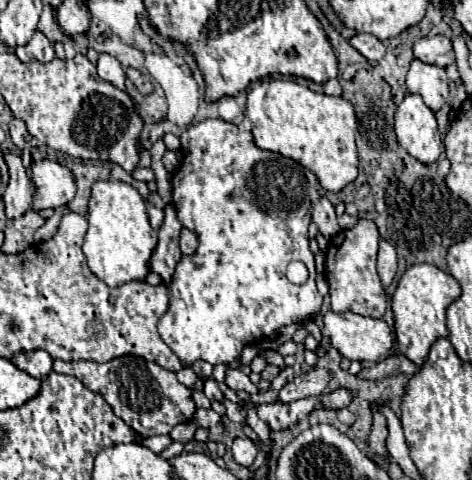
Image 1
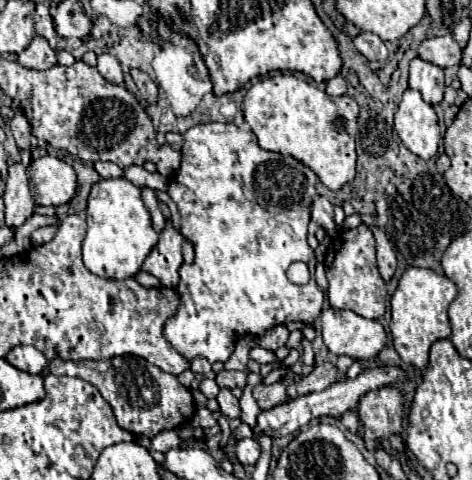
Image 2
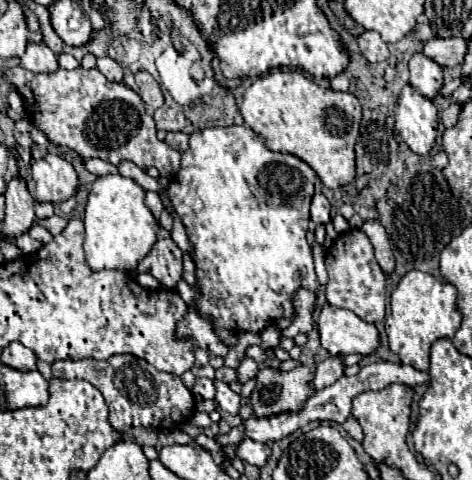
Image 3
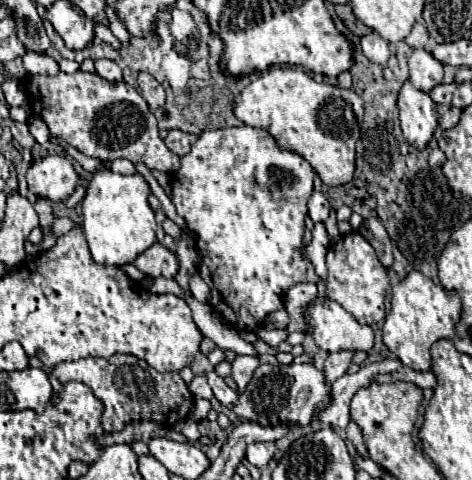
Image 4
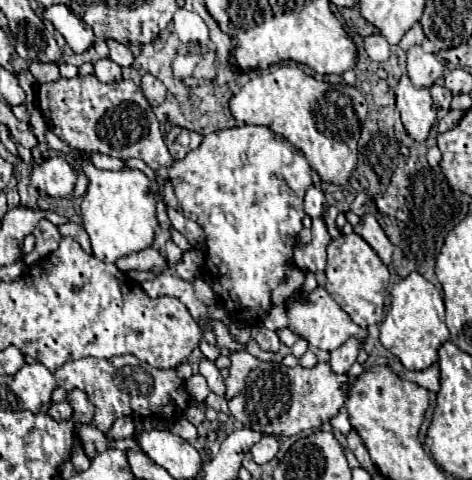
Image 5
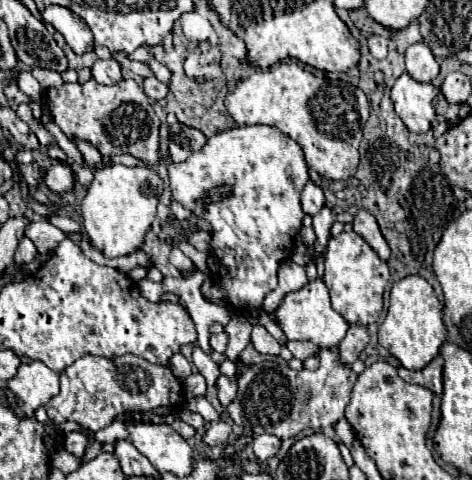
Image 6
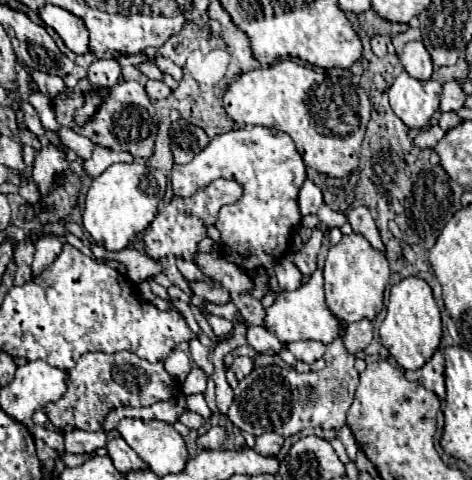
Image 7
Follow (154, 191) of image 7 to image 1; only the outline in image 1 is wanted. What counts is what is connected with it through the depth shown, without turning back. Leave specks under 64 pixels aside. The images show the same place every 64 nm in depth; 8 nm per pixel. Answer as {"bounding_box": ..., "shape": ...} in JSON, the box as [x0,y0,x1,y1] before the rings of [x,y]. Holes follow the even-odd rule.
{"bounding_box":[84,180,158,286],"shape":[[[102,180],[92,186],[88,204],[88,232],[84,238],[84,256],[88,268],[108,286],[120,286],[128,280],[142,280],[148,274],[148,260],[156,248],[158,234],[148,222],[144,200],[138,190],[120,180]]]}

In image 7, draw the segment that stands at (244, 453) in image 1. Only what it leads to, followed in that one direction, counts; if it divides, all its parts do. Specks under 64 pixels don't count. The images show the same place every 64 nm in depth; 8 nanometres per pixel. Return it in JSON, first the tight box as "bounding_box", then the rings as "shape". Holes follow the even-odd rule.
{"bounding_box":[254,432,284,456],"shape":[[[268,432],[268,434],[264,434],[264,436],[258,436],[258,438],[256,438],[254,448],[256,448],[260,454],[274,456],[274,454],[278,454],[278,452],[280,452],[282,444],[284,444],[284,436],[280,436],[280,434],[276,434],[276,432]]]}

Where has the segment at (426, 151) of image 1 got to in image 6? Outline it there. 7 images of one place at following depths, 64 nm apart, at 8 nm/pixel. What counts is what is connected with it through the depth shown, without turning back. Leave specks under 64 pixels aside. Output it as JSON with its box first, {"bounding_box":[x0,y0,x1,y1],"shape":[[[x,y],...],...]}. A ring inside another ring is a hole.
{"bounding_box":[390,72,440,132],"shape":[[[406,72],[394,82],[390,98],[396,114],[412,132],[428,132],[436,116],[440,88],[412,80]]]}

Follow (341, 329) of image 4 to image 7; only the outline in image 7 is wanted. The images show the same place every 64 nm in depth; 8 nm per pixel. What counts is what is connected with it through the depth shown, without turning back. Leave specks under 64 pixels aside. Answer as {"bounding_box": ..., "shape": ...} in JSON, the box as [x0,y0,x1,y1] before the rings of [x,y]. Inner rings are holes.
{"bounding_box":[264,268,340,344],"shape":[[[318,268],[310,276],[310,280],[301,285],[300,288],[278,294],[276,302],[270,308],[266,308],[266,316],[264,316],[266,330],[272,332],[282,344],[290,344],[290,342],[296,342],[296,340],[320,340],[324,344],[330,344],[338,336],[340,324],[332,316],[332,312],[326,308],[322,286],[324,286],[322,270]]]}

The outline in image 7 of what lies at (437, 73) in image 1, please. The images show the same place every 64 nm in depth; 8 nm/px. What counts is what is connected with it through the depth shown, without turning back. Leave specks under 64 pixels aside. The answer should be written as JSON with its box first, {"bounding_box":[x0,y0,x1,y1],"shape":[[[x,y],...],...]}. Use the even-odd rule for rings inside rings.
{"bounding_box":[400,42,434,80],"shape":[[[408,42],[400,54],[400,62],[412,78],[428,80],[434,74],[432,60],[422,42]]]}

